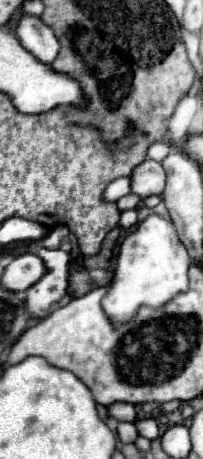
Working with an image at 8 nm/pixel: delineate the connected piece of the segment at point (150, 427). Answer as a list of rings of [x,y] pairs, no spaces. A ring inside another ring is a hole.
[[[141,419],[141,421],[135,421],[135,425],[137,425],[139,435],[145,437],[145,439],[149,439],[149,441],[153,441],[153,439],[159,437],[159,427],[157,427],[155,419]]]

